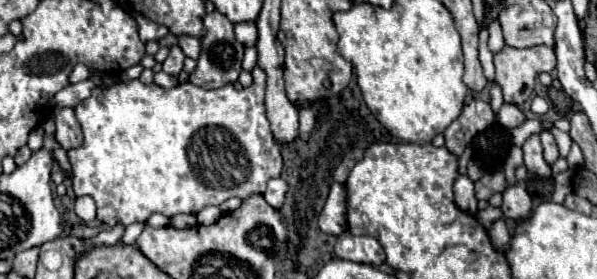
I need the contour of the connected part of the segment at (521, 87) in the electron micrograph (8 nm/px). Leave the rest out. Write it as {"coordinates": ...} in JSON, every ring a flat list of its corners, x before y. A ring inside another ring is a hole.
{"coordinates":[[503,47,495,55,495,81,501,85,507,103,525,103,533,95,537,75,543,71,549,73,553,67,555,53,549,47]]}

